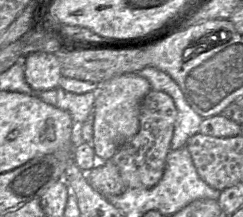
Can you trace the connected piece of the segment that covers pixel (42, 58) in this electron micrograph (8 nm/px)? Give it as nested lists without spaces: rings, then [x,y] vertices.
[[[36,52],[23,58],[27,83],[35,90],[56,89],[59,86],[61,63],[53,53]]]

